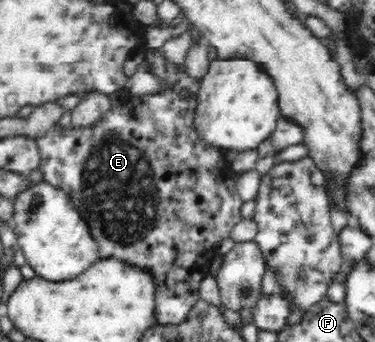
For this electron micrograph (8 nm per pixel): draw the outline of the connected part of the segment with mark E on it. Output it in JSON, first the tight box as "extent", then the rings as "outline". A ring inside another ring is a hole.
{"extent":[34,61,244,325],"outline":[[[173,61],[165,62],[165,73],[163,75],[165,75],[165,80],[169,84],[169,87],[163,93],[136,96],[125,90],[121,97],[119,97],[121,103],[117,107],[111,106],[98,120],[95,120],[95,123],[83,127],[71,125],[68,128],[63,128],[57,122],[57,124],[47,130],[42,136],[34,138],[34,143],[37,144],[38,153],[40,154],[38,169],[43,173],[43,181],[69,194],[73,205],[75,205],[75,209],[89,223],[93,237],[99,243],[99,255],[103,259],[115,257],[115,259],[119,259],[119,261],[123,261],[123,263],[149,274],[153,278],[152,282],[155,287],[155,323],[159,325],[179,325],[179,323],[185,321],[193,304],[200,298],[198,289],[200,281],[206,277],[203,269],[205,269],[207,261],[213,259],[213,255],[217,253],[217,248],[219,249],[220,247],[220,242],[229,237],[229,231],[233,229],[233,225],[237,225],[241,221],[242,215],[240,210],[244,202],[240,199],[239,194],[234,188],[233,177],[235,177],[235,173],[233,173],[233,167],[231,169],[227,165],[227,161],[225,163],[221,149],[203,140],[201,132],[195,128],[195,109],[197,109],[197,97],[201,95],[202,77],[189,75],[185,64],[173,63]],[[183,89],[190,91],[188,97],[181,97],[179,95]]]}

